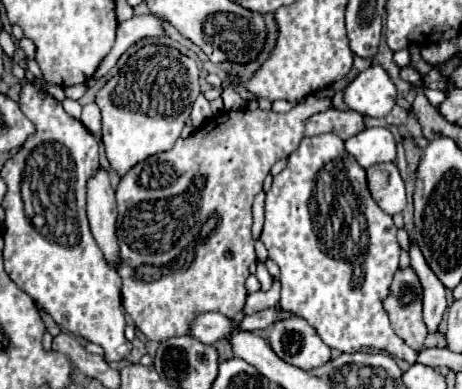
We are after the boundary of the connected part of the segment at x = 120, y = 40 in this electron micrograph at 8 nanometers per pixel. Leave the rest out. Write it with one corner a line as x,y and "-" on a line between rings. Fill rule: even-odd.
134,16
122,24
118,24
118,32
116,32
116,44
114,44
114,52
110,52
98,66
98,70
94,72
94,78
102,78
114,64
116,60
138,40
142,38
152,38
152,36
162,36
164,30
158,22
156,16

